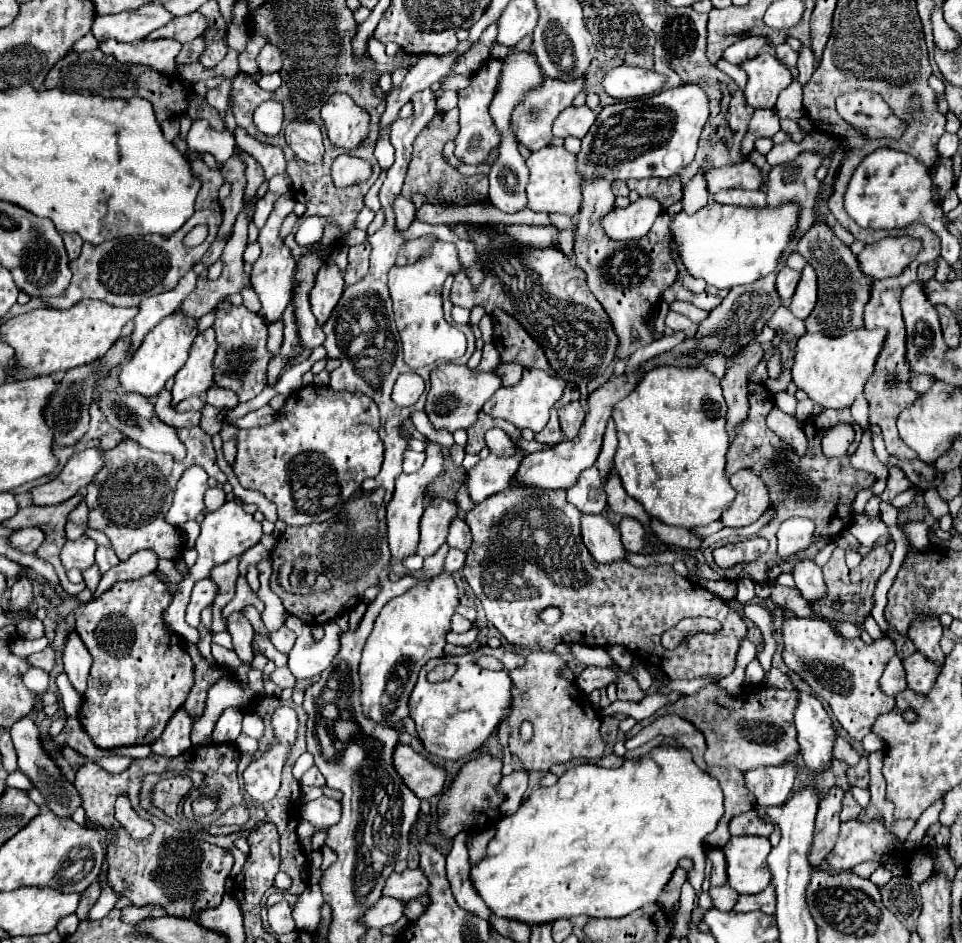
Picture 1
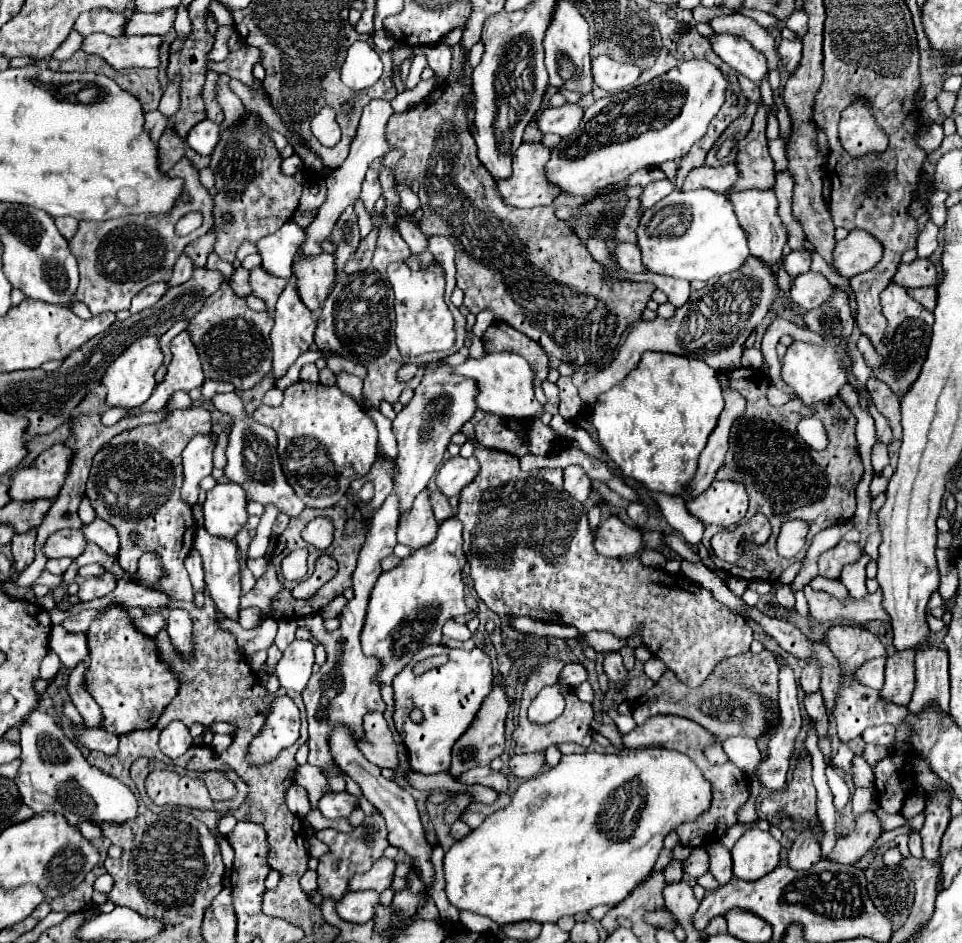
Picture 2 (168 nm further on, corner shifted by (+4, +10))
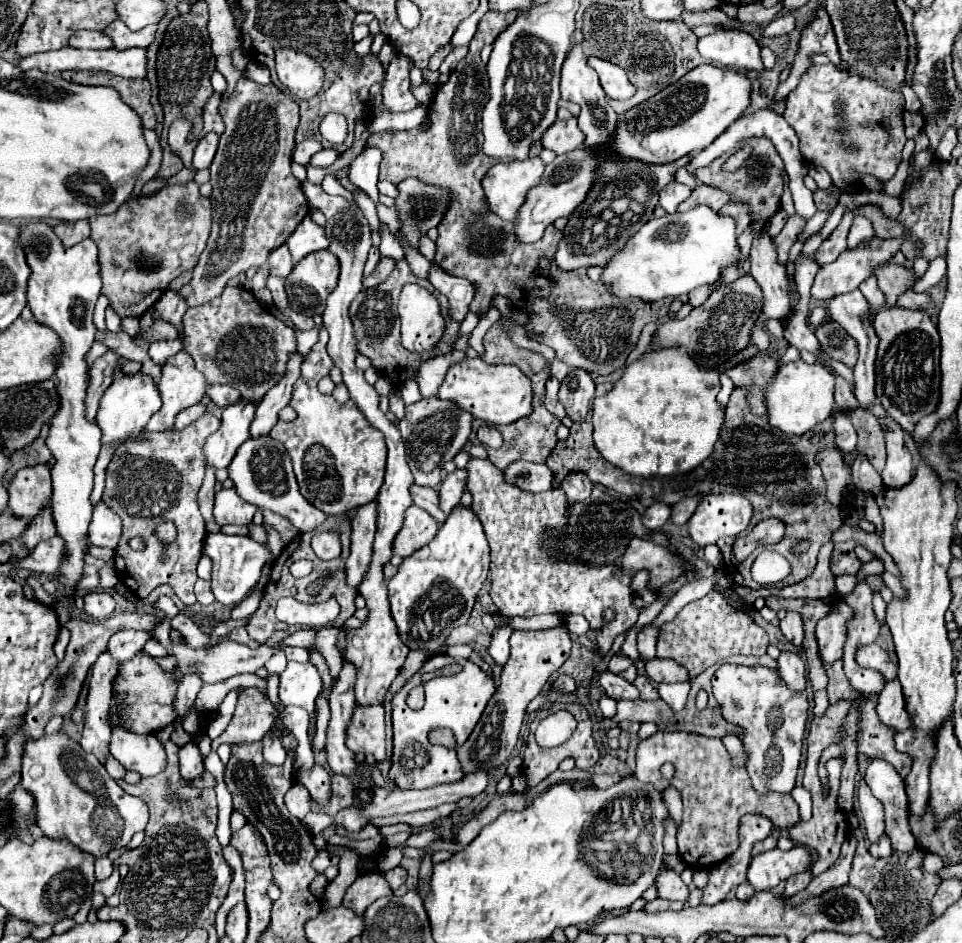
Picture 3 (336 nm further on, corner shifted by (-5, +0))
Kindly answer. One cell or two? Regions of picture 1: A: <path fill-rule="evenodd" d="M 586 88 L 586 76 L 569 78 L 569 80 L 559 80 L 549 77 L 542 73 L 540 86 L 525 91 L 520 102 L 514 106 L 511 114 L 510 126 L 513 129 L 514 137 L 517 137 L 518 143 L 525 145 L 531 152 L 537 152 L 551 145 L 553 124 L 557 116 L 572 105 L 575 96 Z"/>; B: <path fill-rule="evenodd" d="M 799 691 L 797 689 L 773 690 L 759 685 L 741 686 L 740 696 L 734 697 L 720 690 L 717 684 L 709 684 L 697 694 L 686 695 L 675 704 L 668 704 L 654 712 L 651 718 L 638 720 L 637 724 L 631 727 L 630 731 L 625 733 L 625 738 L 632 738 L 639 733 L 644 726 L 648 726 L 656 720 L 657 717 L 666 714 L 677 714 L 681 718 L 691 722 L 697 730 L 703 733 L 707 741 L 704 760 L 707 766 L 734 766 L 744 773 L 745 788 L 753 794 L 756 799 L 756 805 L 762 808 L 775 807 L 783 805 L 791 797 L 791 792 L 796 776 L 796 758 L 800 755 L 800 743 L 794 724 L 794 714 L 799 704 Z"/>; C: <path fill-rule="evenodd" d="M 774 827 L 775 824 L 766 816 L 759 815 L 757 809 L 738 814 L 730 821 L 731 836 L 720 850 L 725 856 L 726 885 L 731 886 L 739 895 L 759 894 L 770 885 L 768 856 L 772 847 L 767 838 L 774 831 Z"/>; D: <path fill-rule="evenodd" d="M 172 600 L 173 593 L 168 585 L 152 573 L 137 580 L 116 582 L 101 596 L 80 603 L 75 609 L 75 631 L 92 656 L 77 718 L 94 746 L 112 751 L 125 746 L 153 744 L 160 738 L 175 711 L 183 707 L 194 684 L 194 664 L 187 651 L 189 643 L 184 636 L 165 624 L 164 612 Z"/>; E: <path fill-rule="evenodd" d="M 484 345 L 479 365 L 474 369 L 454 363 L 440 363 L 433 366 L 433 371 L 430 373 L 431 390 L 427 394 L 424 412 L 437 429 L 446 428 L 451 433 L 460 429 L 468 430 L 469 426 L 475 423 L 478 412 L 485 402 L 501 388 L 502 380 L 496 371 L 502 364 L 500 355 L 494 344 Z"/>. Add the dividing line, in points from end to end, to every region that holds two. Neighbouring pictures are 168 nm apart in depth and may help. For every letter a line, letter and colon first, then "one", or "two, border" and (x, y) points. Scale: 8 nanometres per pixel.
A: one
B: two, border (795, 758), (791, 758), (783, 765), (758, 766), (743, 772)
C: two, border (731, 835), (761, 835), (766, 838)
D: one
E: one

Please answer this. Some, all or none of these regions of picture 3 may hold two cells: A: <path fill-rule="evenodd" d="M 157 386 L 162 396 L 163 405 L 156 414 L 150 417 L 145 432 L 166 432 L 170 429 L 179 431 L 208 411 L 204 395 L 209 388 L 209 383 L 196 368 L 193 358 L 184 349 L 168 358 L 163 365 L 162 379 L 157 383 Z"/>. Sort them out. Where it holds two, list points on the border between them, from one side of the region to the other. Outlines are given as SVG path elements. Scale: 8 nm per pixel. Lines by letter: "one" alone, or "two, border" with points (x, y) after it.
A: two, border (203, 402), (201, 401), (182, 409), (174, 417), (173, 428)

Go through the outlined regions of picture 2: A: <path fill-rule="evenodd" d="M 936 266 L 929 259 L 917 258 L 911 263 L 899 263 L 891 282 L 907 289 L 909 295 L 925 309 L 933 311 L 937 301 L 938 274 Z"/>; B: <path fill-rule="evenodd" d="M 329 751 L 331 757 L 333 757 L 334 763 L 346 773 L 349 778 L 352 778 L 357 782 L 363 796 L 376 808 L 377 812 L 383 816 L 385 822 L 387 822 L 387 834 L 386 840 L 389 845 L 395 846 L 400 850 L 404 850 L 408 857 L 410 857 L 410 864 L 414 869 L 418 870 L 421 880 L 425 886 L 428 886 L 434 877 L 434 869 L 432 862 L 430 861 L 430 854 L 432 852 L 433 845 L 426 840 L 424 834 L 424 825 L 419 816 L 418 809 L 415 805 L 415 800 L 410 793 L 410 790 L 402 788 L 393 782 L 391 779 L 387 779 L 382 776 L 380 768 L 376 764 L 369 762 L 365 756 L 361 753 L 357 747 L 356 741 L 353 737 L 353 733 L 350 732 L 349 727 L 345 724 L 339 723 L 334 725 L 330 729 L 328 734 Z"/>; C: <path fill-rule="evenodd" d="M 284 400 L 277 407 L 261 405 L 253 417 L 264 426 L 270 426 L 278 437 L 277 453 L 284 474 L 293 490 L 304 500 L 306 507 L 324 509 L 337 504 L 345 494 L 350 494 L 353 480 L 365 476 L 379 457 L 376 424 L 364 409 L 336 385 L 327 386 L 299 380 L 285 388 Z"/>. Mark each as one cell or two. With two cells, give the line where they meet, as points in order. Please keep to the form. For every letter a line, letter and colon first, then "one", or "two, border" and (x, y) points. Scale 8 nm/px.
A: two, border (934, 286), (925, 285), (906, 288)
B: one
C: one

